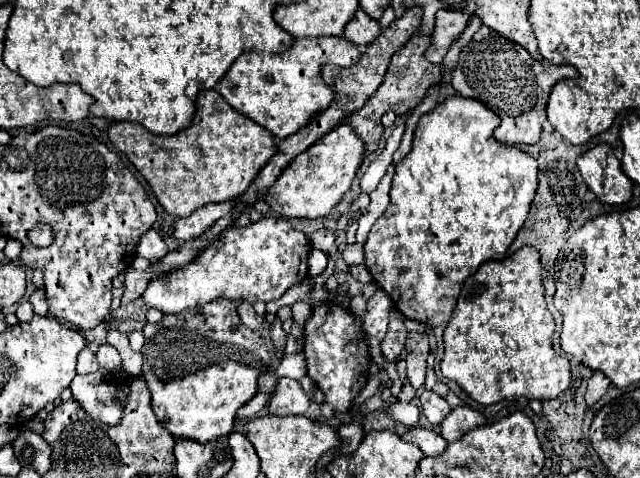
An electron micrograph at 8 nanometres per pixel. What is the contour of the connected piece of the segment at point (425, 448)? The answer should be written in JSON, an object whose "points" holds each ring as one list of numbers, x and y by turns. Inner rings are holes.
{"points":[[421,426,407,430,401,438,405,442,417,444,425,456,439,456,447,448,447,440,439,432,427,430,427,428,421,428]]}

